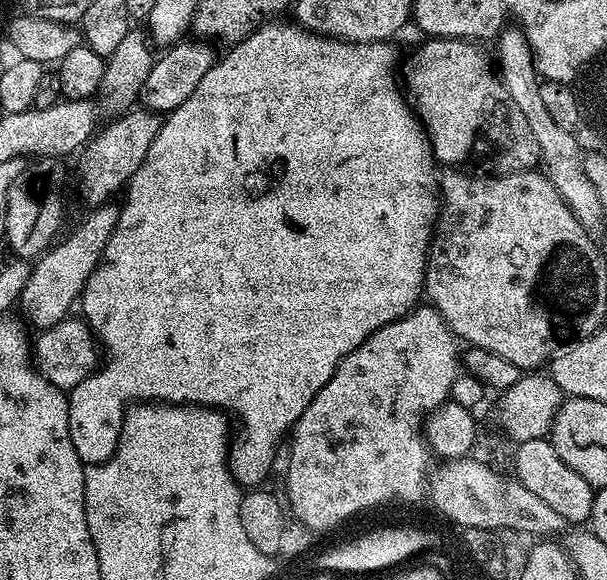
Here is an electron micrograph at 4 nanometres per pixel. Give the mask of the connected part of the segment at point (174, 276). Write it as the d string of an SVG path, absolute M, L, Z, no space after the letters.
M271 19L266 23L254 29L248 37L241 41L236 41L230 46L227 54L220 56L209 71L205 71L205 79L197 83L197 91L181 103L171 113L162 118L157 139L153 139L153 147L149 147L149 155L137 167L135 174L125 186L127 198L121 201L119 211L119 222L109 235L109 243L105 243L105 251L83 288L81 298L81 309L83 305L82 320L86 321L91 332L94 333L96 342L101 346L101 364L95 372L89 374L77 387L70 390L67 406L69 407L69 439L73 439L73 447L77 450L77 455L83 460L84 466L100 465L108 461L115 454L115 448L121 435L123 426L123 416L126 415L129 406L132 403L166 403L169 405L201 405L208 409L217 409L226 411L239 420L239 441L232 440L229 445L229 464L233 479L244 490L250 491L264 484L263 480L271 473L271 468L275 465L275 448L279 445L279 440L286 438L294 429L297 419L313 403L313 395L329 383L333 371L337 371L339 364L348 357L353 350L361 347L373 331L385 327L387 323L393 323L401 319L406 313L411 312L416 305L420 304L421 298L425 293L425 282L427 279L427 251L431 247L431 238L435 231L435 222L438 218L441 208L441 197L437 192L437 162L429 148L429 138L423 132L423 127L419 123L419 118L415 116L406 96L401 92L400 82L397 80L397 65L395 69L395 49L391 41L374 41L373 43L357 43L356 41L341 41L337 37L324 37L322 33L312 33L309 29L304 29L298 23L292 23L290 20L279 21L283 19Z

